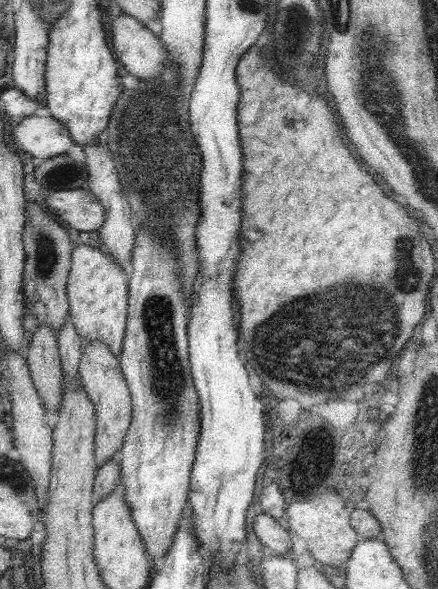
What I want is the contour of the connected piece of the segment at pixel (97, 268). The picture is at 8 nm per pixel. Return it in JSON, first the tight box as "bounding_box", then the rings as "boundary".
{"bounding_box":[66,244,127,358],"boundary":[[[80,244],[71,251],[66,281],[69,320],[82,339],[82,344],[97,339],[117,358],[121,350],[127,316],[127,276],[108,253]]]}

